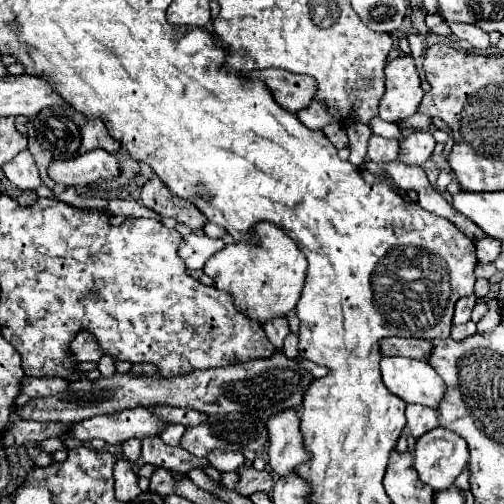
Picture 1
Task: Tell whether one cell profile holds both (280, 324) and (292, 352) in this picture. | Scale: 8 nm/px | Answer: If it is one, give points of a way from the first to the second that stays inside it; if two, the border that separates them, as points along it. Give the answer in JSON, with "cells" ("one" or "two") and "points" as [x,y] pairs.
{"cells":"two","points":[[282,350],[285,338],[291,333]]}

